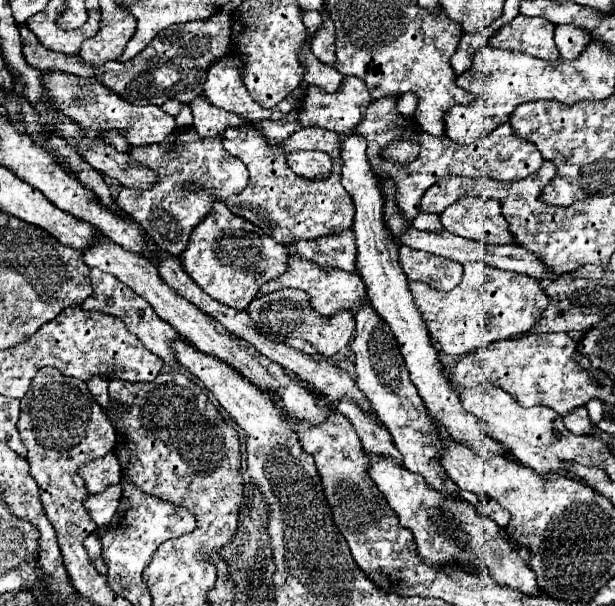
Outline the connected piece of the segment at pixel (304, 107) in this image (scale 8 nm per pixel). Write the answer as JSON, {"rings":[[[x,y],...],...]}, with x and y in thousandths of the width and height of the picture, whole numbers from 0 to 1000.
{"rings":[[[559,125],[556,139],[546,152],[537,155],[537,152],[517,149],[514,142],[501,142],[501,158],[491,158],[481,168],[481,178],[475,185],[468,185],[468,191],[450,200],[413,200],[413,208],[423,211],[426,218],[433,218],[433,224],[442,231],[442,238],[468,228],[481,211],[491,211],[491,208],[520,208],[520,211],[543,215],[543,218],[566,218],[566,211],[576,211],[595,191],[602,168],[605,168],[605,158],[598,155],[592,132],[585,132],[579,125]]]}

